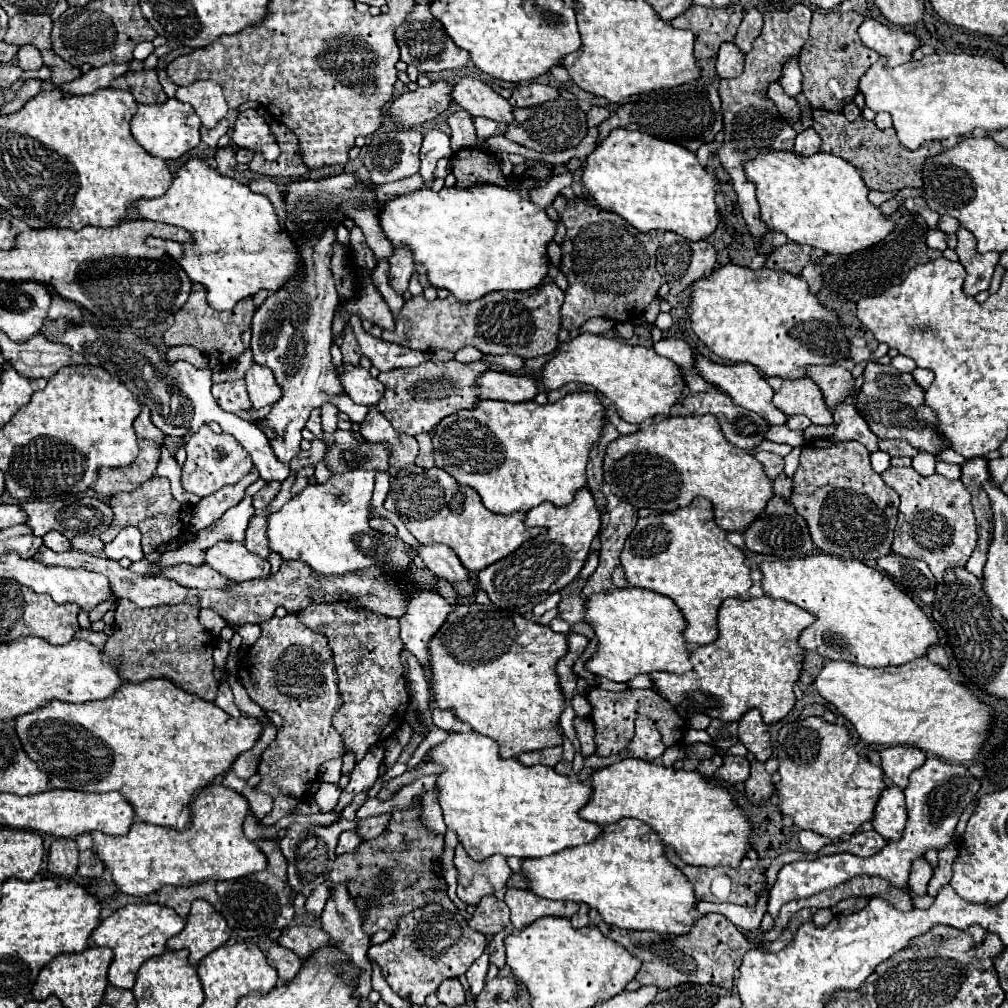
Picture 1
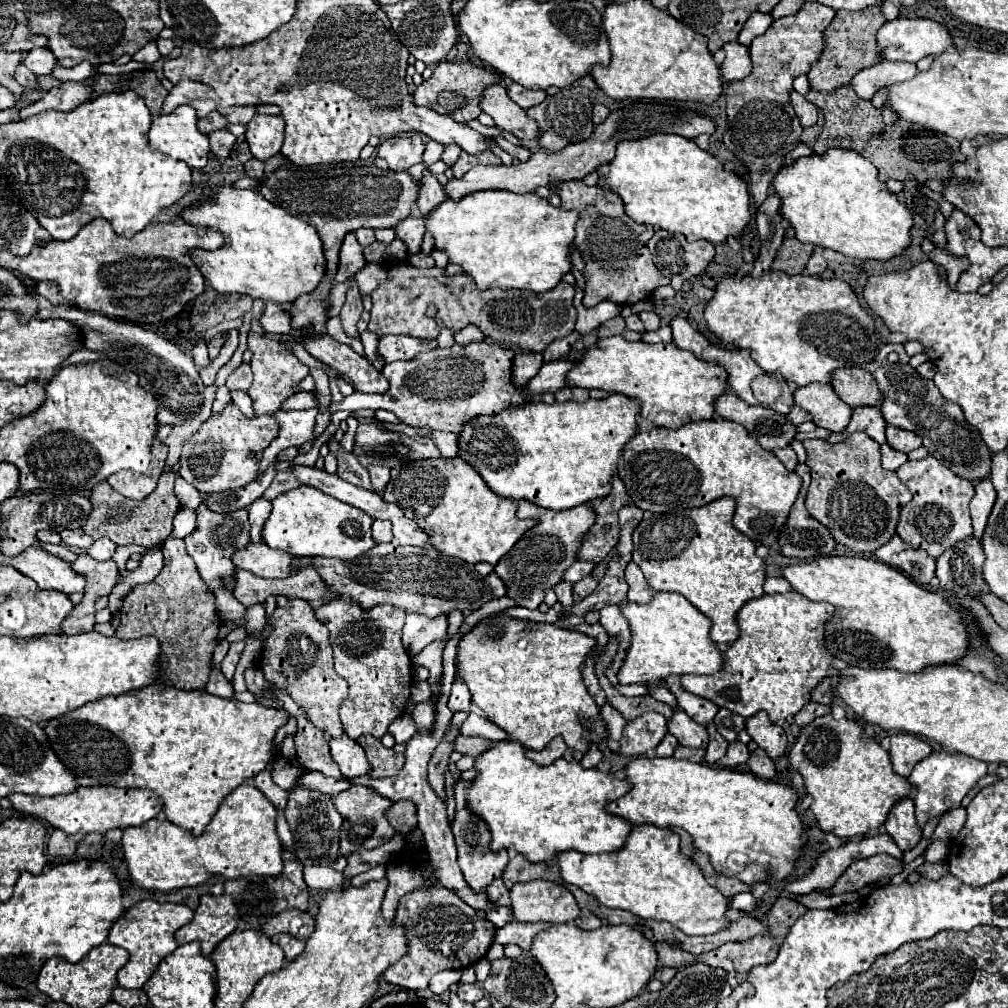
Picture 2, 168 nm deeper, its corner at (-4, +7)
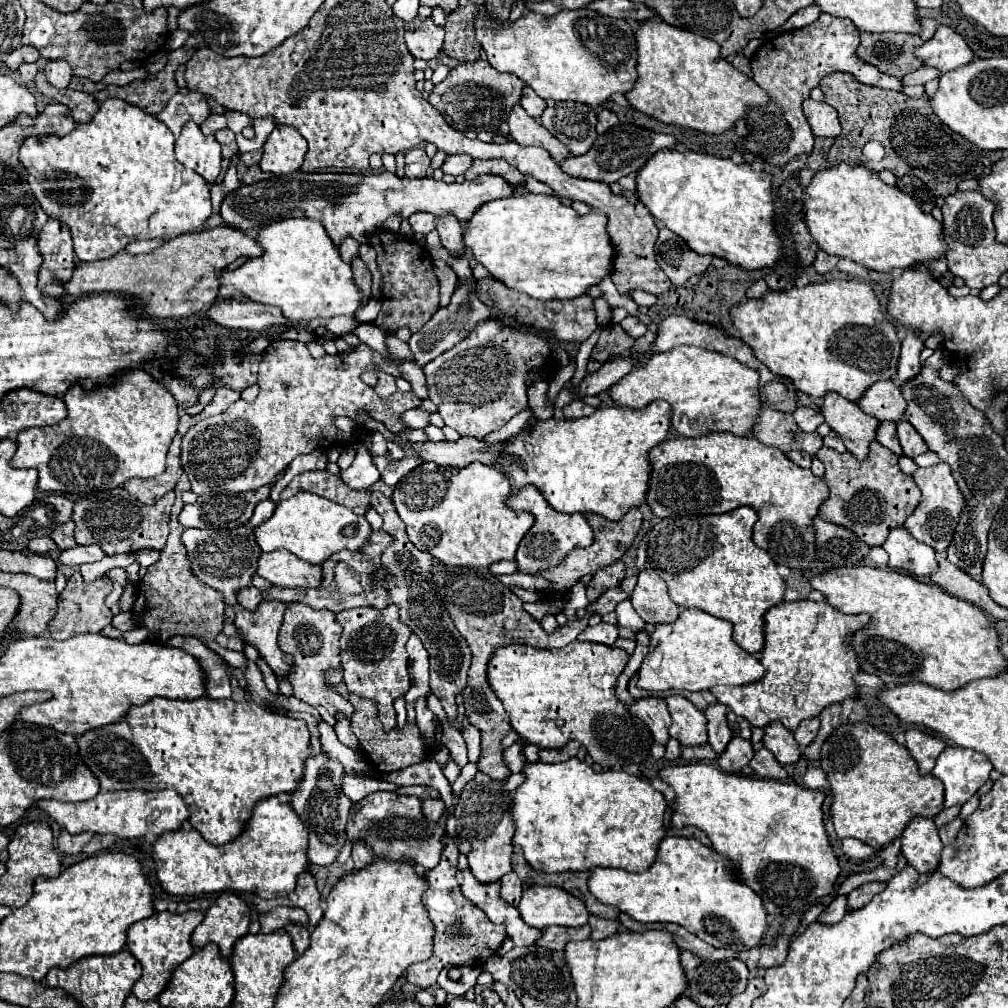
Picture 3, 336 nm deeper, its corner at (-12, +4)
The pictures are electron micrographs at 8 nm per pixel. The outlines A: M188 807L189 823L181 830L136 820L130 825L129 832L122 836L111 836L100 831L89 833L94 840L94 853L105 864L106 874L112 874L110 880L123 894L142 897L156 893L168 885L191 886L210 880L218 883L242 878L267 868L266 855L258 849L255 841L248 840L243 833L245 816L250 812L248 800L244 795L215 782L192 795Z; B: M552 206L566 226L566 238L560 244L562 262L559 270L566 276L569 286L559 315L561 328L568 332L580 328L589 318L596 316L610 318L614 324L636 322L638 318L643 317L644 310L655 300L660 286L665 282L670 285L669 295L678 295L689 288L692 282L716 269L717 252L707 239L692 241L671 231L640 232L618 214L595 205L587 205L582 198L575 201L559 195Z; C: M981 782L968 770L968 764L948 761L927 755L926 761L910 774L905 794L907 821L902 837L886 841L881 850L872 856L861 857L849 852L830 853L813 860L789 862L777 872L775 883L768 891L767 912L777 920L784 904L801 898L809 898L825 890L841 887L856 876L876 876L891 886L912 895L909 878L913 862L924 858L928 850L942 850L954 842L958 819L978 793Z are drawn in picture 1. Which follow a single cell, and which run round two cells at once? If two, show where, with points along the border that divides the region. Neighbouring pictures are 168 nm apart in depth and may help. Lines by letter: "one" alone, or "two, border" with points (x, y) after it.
A: one
B: two, border (661, 233), (655, 256), (655, 267), (665, 281)
C: one

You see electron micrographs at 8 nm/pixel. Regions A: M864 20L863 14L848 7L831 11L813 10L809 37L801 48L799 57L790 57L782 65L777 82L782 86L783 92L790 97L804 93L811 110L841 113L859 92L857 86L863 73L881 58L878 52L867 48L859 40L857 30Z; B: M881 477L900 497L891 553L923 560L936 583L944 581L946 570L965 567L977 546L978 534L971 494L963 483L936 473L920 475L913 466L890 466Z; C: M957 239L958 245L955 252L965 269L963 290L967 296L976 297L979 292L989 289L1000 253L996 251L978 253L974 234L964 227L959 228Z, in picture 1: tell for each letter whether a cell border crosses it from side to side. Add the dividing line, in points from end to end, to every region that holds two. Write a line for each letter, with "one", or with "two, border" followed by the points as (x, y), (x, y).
A: two, border (799, 57), (797, 63), (802, 76), (802, 92)
B: one
C: one

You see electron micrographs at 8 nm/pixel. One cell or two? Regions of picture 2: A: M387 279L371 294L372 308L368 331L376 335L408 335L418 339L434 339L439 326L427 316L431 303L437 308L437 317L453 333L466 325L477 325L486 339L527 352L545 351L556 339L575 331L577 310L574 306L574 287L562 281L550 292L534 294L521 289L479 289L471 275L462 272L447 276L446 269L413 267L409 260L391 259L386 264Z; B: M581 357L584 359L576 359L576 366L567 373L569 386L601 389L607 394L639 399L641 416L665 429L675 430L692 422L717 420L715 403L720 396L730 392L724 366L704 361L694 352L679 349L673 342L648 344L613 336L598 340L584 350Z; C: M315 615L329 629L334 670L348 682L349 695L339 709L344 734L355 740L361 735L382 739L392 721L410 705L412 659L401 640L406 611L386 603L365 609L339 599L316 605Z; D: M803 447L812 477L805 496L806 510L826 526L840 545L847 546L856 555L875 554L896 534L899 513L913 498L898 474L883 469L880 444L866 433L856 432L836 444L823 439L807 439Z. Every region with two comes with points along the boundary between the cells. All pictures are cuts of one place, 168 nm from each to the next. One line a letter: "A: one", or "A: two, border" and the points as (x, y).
A: one
B: one
C: one
D: one

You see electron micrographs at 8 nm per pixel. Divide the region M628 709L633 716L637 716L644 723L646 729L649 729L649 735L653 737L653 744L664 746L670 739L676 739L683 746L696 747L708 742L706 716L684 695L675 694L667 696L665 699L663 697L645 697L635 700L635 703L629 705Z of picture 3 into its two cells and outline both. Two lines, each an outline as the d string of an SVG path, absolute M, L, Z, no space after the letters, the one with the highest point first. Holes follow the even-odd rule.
M684 695L665 698L671 716L669 733L683 746L696 747L708 742L707 719Z
M645 697L635 700L628 709L633 716L637 716L644 723L646 729L649 729L653 744L664 746L670 741L671 716L663 697Z

